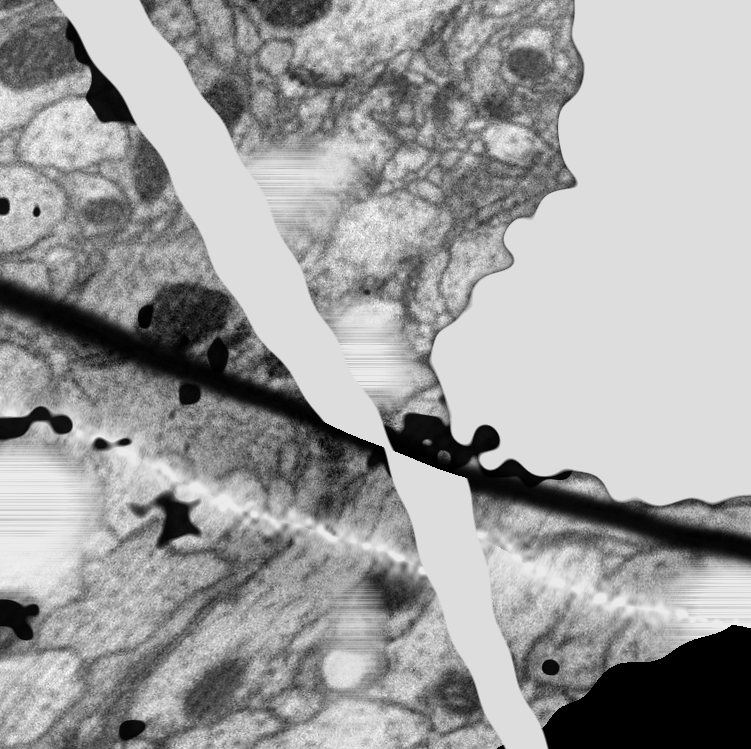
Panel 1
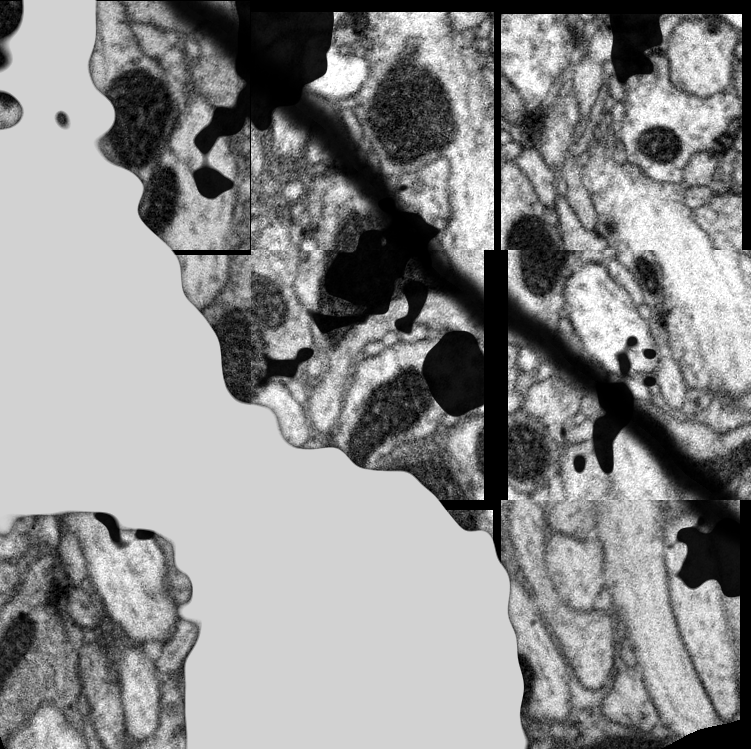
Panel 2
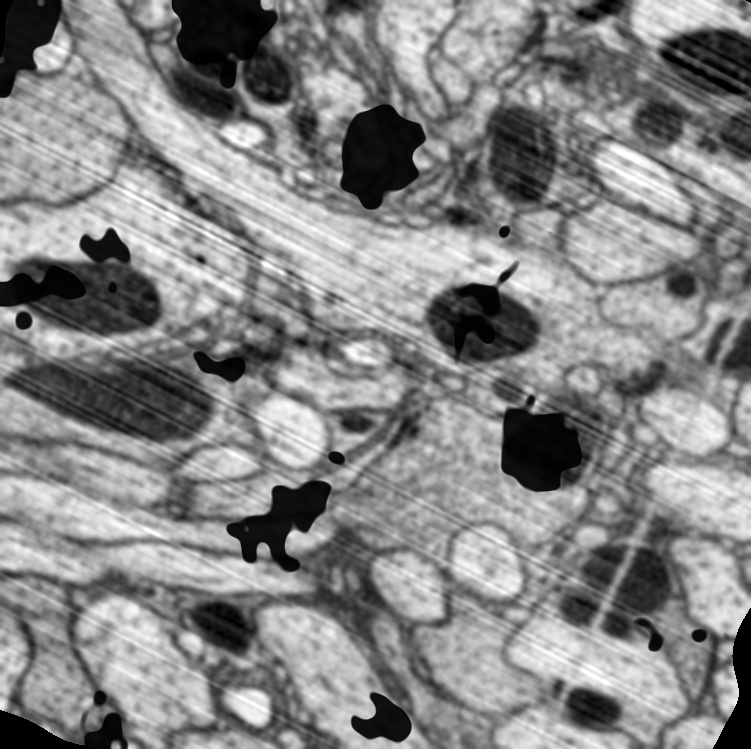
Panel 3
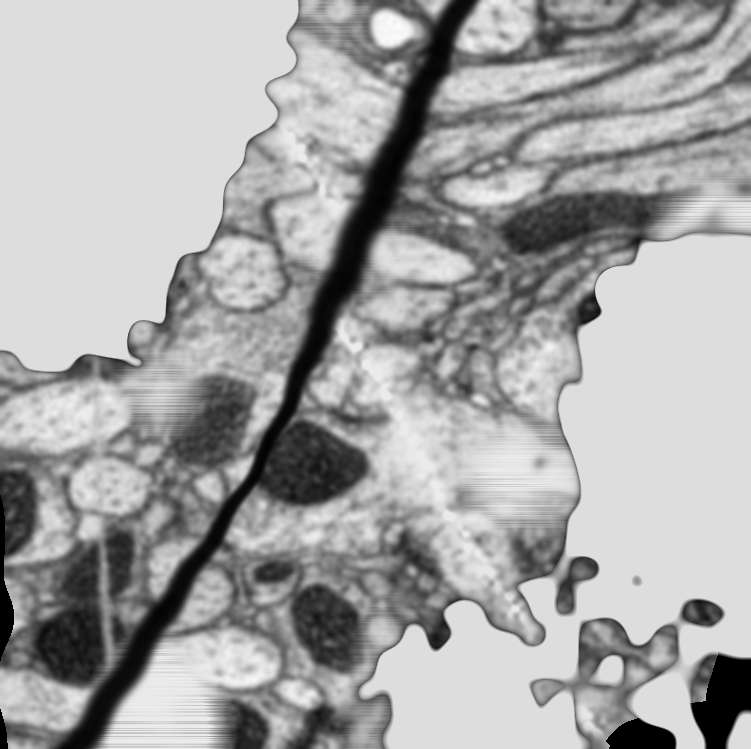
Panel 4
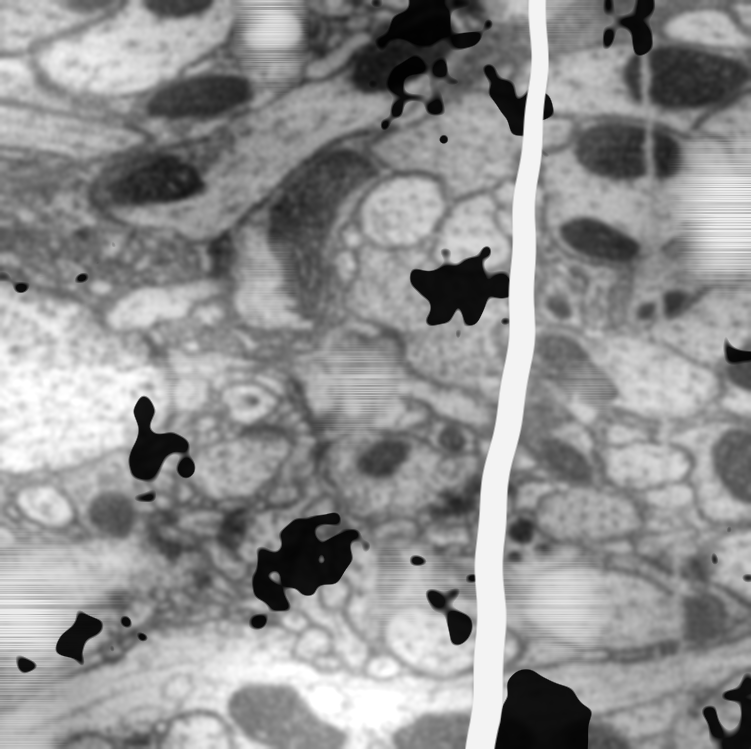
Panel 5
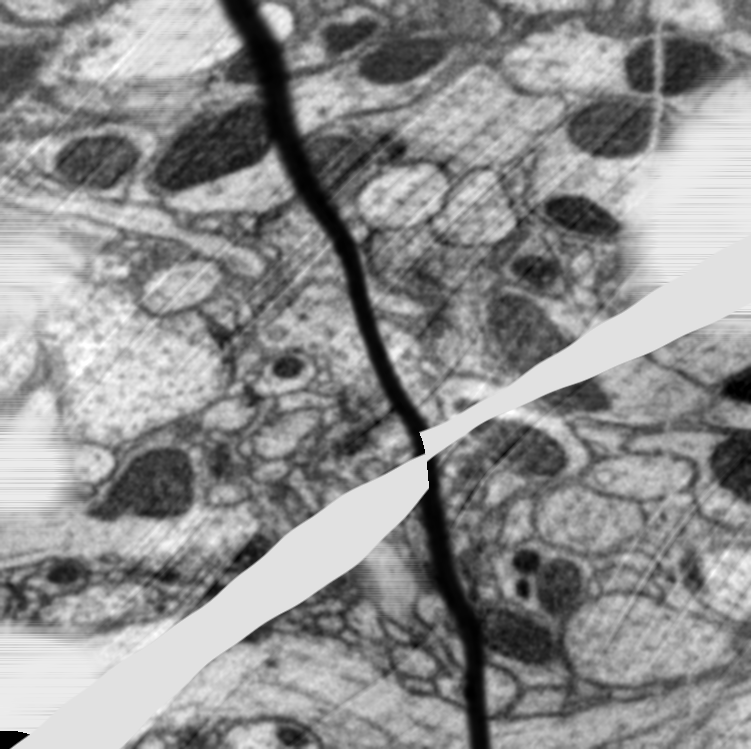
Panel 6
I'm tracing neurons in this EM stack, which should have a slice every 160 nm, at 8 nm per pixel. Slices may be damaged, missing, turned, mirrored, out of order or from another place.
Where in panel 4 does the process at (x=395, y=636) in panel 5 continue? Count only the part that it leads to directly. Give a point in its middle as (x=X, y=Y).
(x=239, y=659)

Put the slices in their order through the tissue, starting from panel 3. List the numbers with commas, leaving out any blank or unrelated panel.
3, 4, 1, 5, 6, 2

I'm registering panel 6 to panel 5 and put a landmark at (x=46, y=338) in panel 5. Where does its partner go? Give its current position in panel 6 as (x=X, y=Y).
(x=105, y=313)

